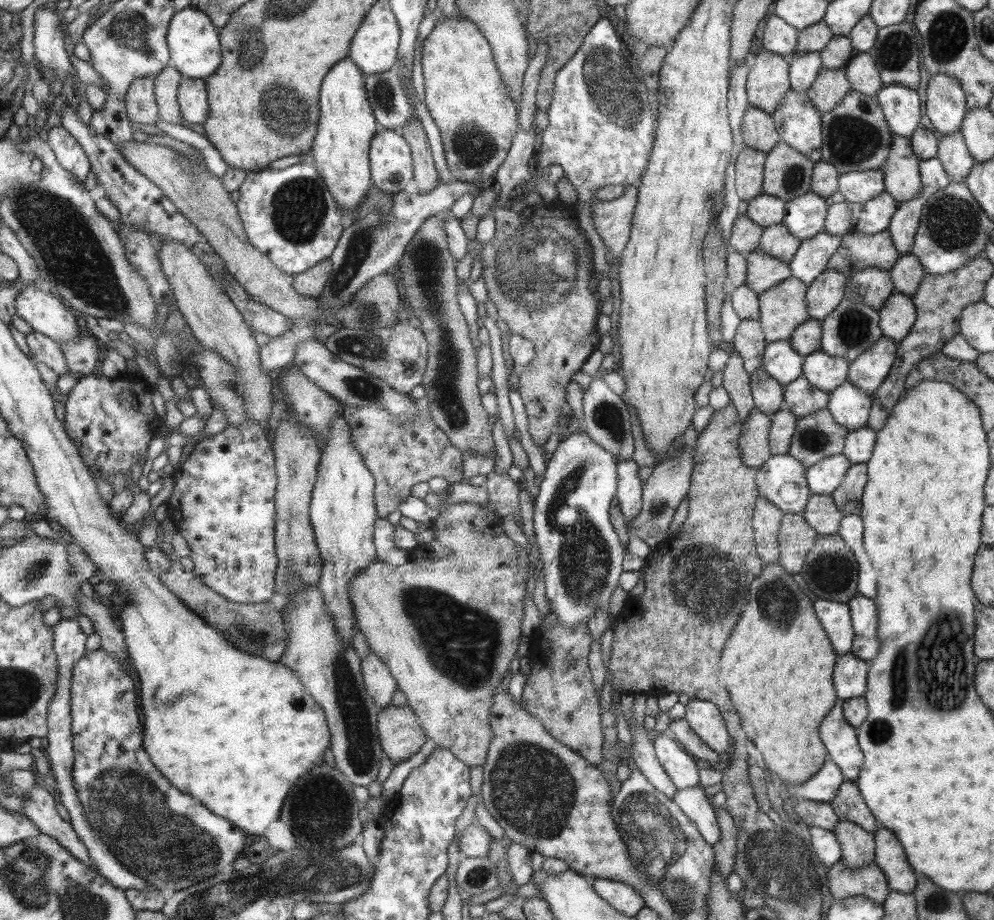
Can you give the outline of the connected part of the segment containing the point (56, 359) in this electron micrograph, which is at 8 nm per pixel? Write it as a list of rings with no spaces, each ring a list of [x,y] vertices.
[[[36,330],[27,334],[27,340],[35,358],[48,364],[60,376],[71,373],[69,372],[68,359],[61,342]]]

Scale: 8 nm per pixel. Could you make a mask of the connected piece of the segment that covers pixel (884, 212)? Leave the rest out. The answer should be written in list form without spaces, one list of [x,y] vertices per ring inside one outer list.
[[[886,191],[869,202],[853,203],[855,230],[870,235],[886,231],[899,206],[897,200]]]

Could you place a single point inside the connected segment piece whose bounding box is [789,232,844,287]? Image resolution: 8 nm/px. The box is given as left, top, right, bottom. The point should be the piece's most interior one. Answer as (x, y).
(812, 259)

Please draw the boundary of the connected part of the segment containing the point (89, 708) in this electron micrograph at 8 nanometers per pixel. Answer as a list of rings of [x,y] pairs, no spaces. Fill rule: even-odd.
[[[88,650],[86,656],[80,660],[75,666],[74,678],[72,685],[72,712],[73,712],[73,733],[75,738],[76,762],[74,767],[74,778],[76,788],[81,796],[82,802],[87,810],[88,818],[102,837],[102,840],[110,846],[110,850],[122,862],[124,868],[137,874],[143,878],[149,886],[160,891],[166,899],[169,899],[175,892],[193,887],[198,882],[204,882],[213,876],[216,876],[216,870],[226,868],[232,865],[236,860],[236,854],[242,854],[246,848],[246,836],[244,832],[232,821],[226,820],[226,817],[216,816],[212,814],[209,808],[204,808],[198,800],[194,800],[192,796],[182,794],[180,790],[176,790],[172,784],[168,784],[168,780],[162,776],[162,773],[157,769],[157,765],[150,760],[149,753],[144,749],[144,732],[142,732],[142,724],[140,724],[140,714],[138,714],[138,704],[136,700],[136,686],[132,682],[132,678],[126,672],[123,664],[115,659],[107,650]]]

